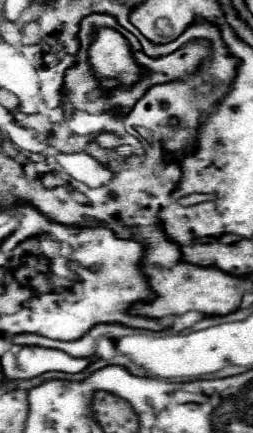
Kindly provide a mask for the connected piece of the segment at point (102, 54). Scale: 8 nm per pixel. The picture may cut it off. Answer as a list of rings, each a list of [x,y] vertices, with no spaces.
[[[103,28],[95,34],[89,48],[89,60],[105,90],[115,88],[117,84],[131,86],[139,80],[141,68],[135,64],[127,40],[111,28]]]

